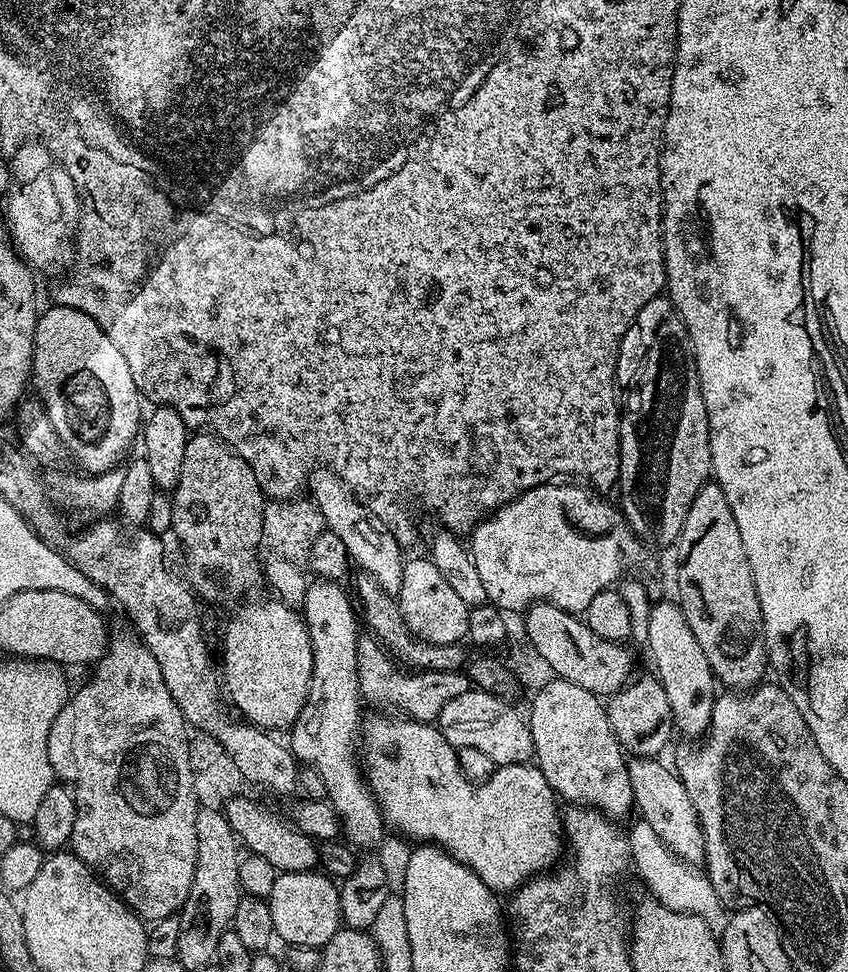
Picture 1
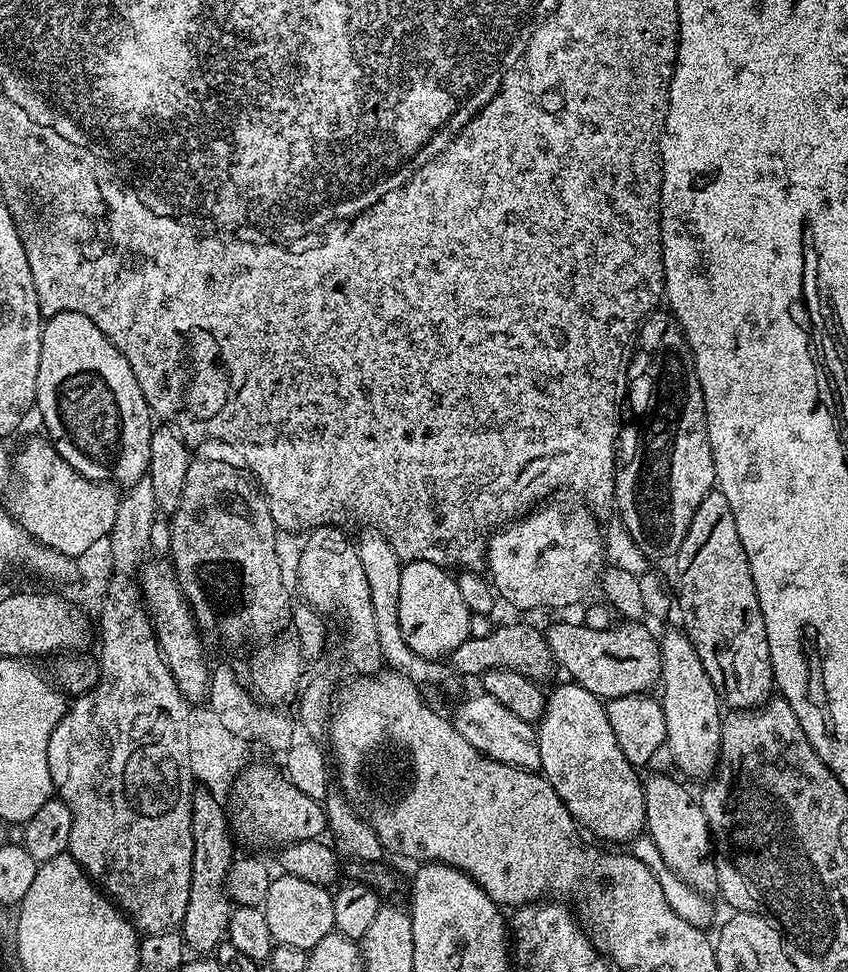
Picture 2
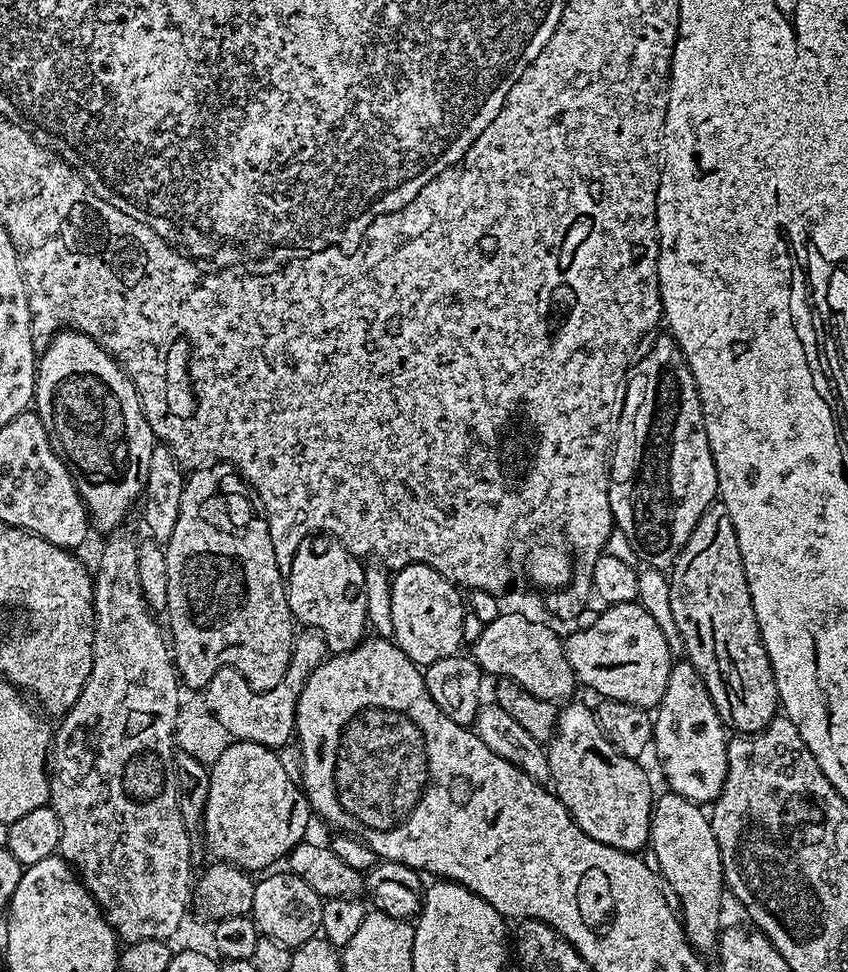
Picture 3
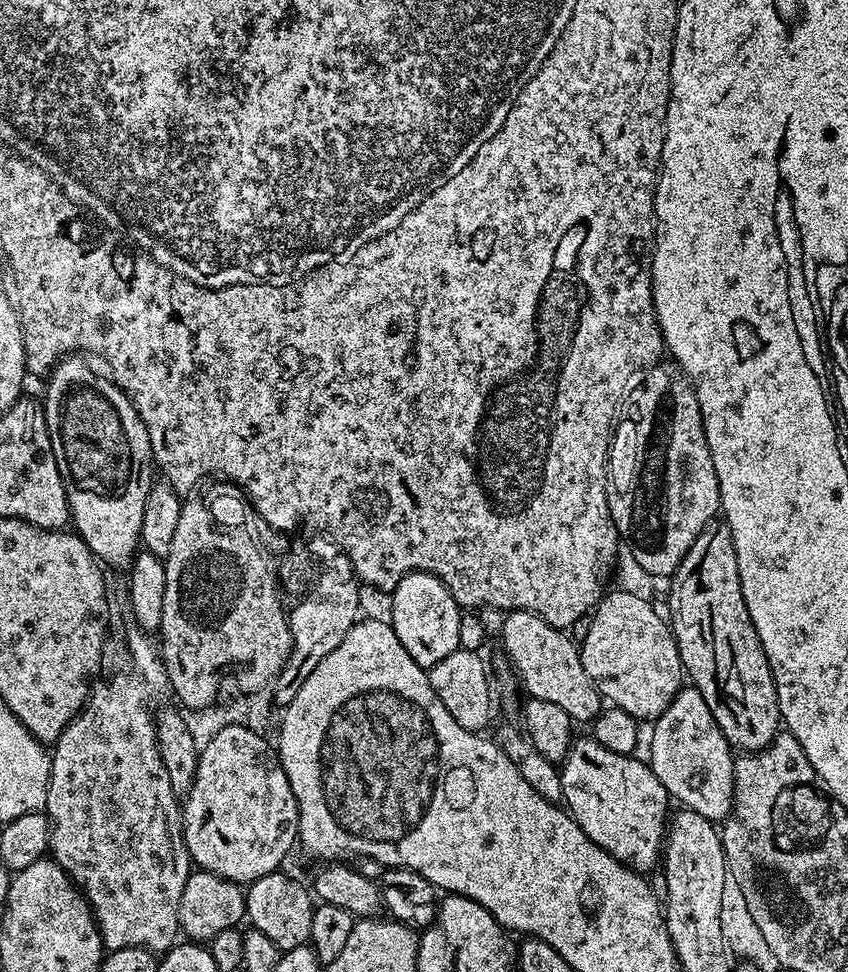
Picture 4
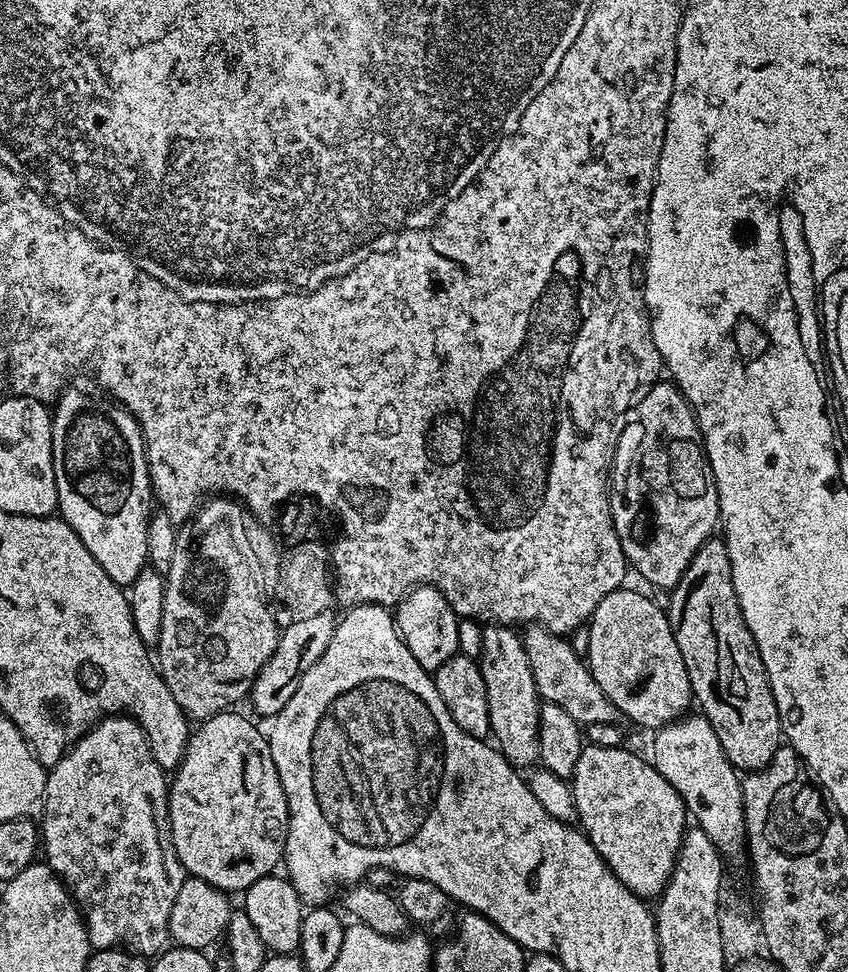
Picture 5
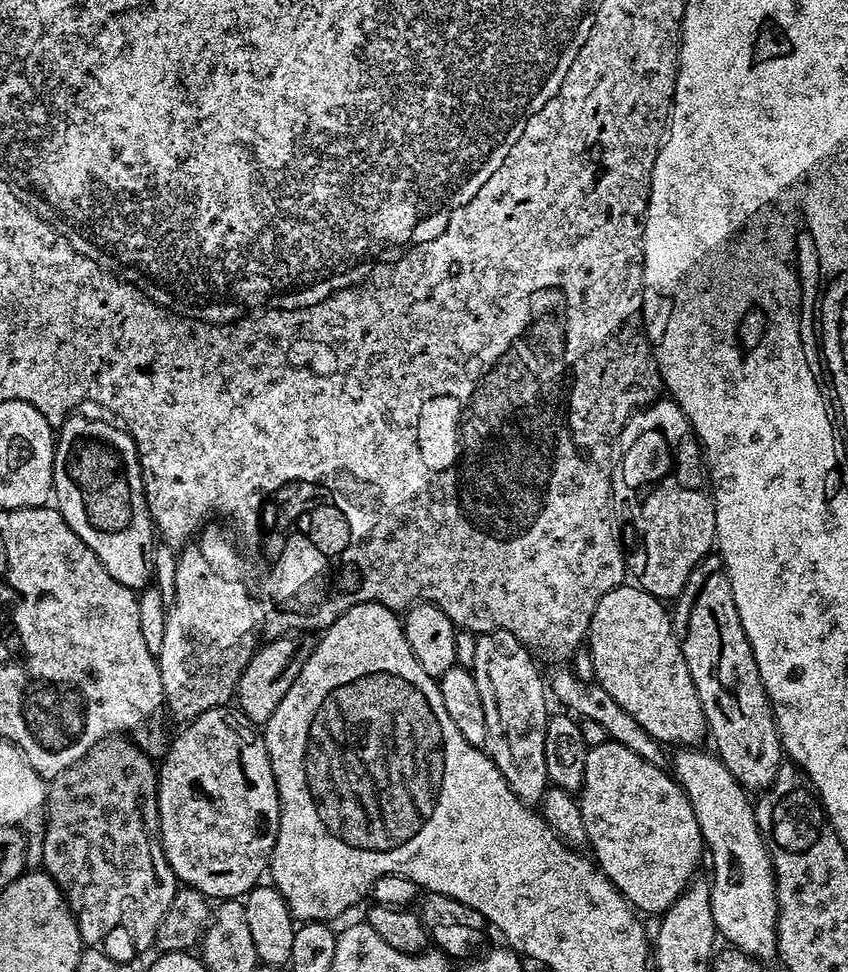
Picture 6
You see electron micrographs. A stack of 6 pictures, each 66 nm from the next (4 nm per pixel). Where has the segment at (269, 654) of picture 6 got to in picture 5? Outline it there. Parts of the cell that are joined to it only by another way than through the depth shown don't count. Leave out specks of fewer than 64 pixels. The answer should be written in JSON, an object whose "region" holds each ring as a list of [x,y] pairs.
{"region":[[[325,612],[311,616],[311,618],[298,620],[281,629],[274,654],[263,664],[262,670],[252,683],[250,701],[252,700],[252,708],[258,715],[275,718],[281,712],[282,707],[290,702],[294,691],[297,690],[301,675],[325,653],[336,625],[335,617],[332,618],[330,614]]]}

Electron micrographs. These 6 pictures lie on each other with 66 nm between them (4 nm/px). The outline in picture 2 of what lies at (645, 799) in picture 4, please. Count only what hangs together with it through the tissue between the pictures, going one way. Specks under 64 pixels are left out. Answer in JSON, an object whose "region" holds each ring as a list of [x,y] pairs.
{"region":[[[567,683],[558,685],[550,692],[544,705],[544,715],[538,721],[536,741],[540,747],[539,771],[550,782],[550,786],[554,786],[558,798],[562,798],[571,816],[576,817],[585,829],[588,827],[606,840],[635,841],[646,828],[641,777],[636,777],[637,769],[623,756],[623,750],[610,728],[605,701],[578,683]]]}

